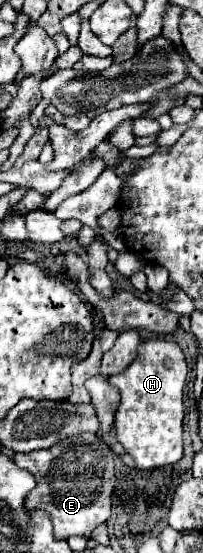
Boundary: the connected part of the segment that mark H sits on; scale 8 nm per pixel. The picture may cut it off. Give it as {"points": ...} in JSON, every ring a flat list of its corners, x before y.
{"points":[[145,340,139,346,137,358,127,366,125,372,109,376,109,384,117,386,121,392,121,402,115,412,115,436,119,444,125,448,127,454,135,460,135,468,139,470,151,470,175,464,183,458,183,386,187,376,187,362,185,356,175,342,165,340]]}

